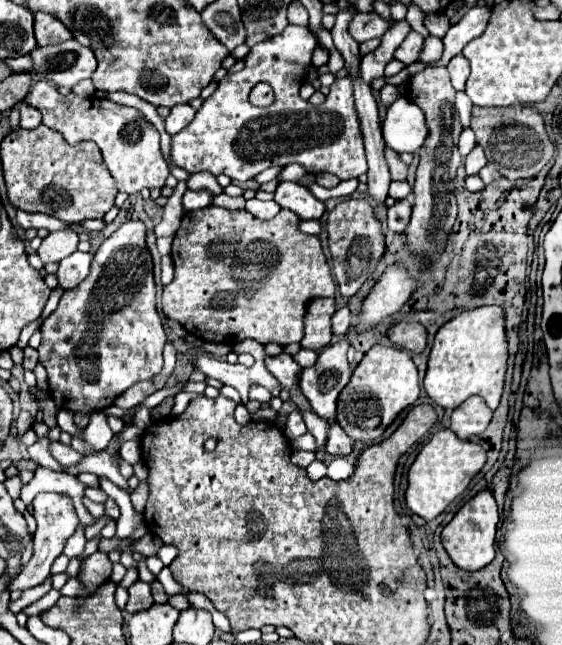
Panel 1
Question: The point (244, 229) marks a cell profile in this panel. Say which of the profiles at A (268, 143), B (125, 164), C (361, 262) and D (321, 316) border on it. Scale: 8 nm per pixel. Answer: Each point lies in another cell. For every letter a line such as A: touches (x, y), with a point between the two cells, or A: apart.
A: apart
B: apart
C: touches (333, 274)
D: touches (305, 312)

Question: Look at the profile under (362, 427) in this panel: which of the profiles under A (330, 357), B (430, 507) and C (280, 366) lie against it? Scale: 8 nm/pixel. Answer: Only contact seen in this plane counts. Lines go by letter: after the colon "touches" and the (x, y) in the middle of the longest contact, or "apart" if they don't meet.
A: touches (341, 391)
B: apart
C: apart

